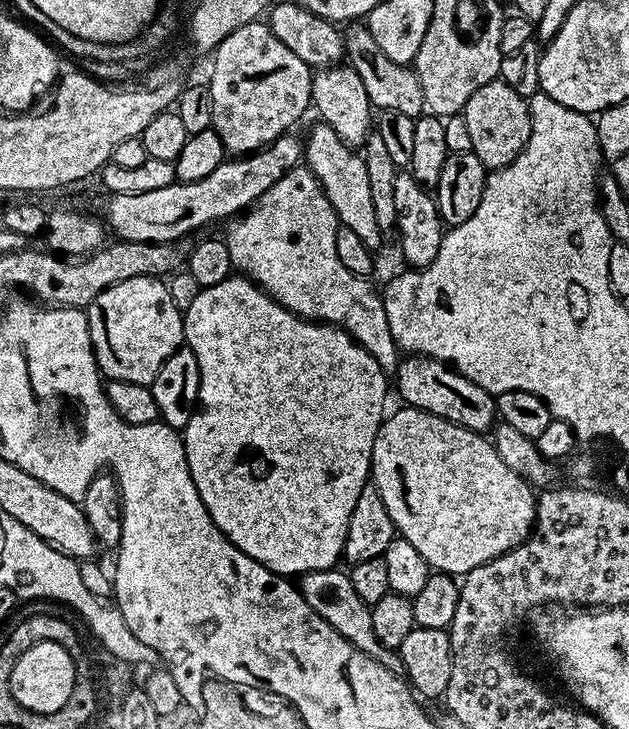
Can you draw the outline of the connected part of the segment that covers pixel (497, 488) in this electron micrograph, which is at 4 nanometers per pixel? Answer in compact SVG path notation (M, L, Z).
M400 406L400 409L391 416L392 413L381 423L378 434L374 438L370 480L378 490L382 502L386 502L386 510L394 522L399 539L410 542L410 546L414 546L414 550L418 550L418 554L426 558L429 569L453 578L463 577L464 573L506 554L511 548L518 547L532 533L532 526L536 523L536 496L533 485L527 484L518 474L514 474L514 470L510 470L510 466L506 466L506 462L498 458L498 450L487 435L471 432L469 428L458 426L446 418L438 418L429 412L407 406Z

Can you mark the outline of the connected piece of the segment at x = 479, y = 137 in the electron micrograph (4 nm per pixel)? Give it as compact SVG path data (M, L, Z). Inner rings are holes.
M499 78L486 82L482 90L474 90L470 94L470 102L466 102L462 113L466 122L467 133L470 134L471 151L489 170L505 168L526 146L530 138L532 115L528 109L528 100L514 94L510 86Z

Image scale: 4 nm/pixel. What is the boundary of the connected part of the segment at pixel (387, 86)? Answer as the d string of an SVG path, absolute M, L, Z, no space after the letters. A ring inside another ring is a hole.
M352 22L347 28L343 33L346 60L356 71L358 78L362 78L362 86L366 86L366 94L370 98L373 109L380 112L398 110L398 114L406 114L413 118L425 115L422 86L418 82L415 71L398 62L390 62L390 58L382 54L378 42L374 42L370 30L363 23Z

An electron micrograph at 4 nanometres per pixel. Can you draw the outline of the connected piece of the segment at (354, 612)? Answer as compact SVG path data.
M328 569L305 573L299 583L300 592L310 606L330 626L338 630L356 649L374 658L378 663L395 675L403 673L403 664L399 653L395 649L384 647L374 634L371 609L364 605L358 592L354 589L351 575L340 572L341 569Z

